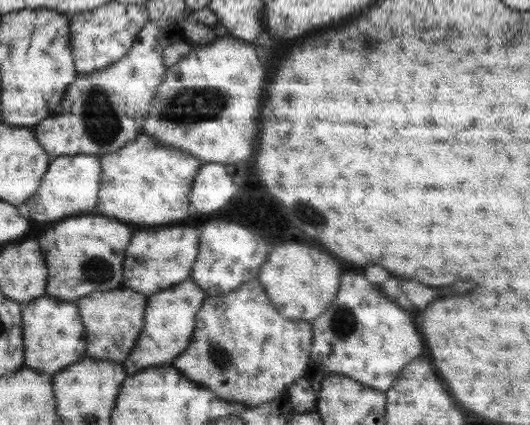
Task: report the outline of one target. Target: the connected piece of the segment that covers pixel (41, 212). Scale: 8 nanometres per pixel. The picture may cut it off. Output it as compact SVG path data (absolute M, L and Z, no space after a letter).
M75 154L50 158L36 194L24 204L28 219L32 218L34 222L56 222L64 216L96 210L100 171L99 157L96 155Z

